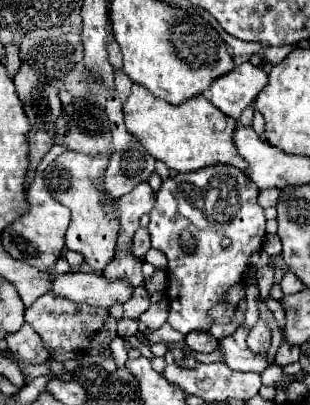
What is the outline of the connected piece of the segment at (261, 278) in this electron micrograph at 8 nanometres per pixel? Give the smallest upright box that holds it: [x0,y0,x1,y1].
[257,265,275,298]

